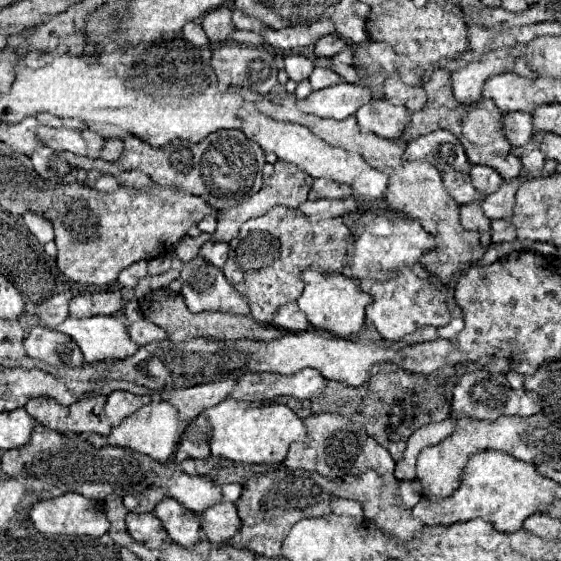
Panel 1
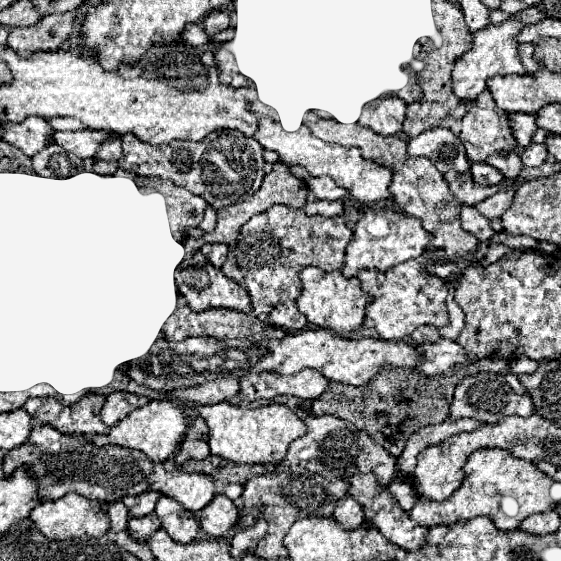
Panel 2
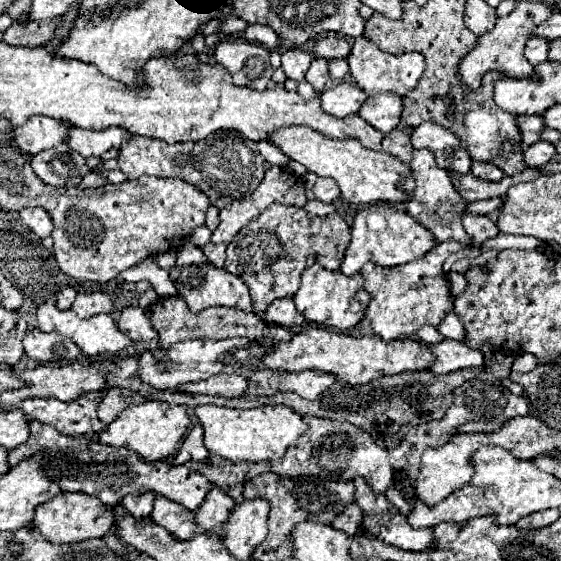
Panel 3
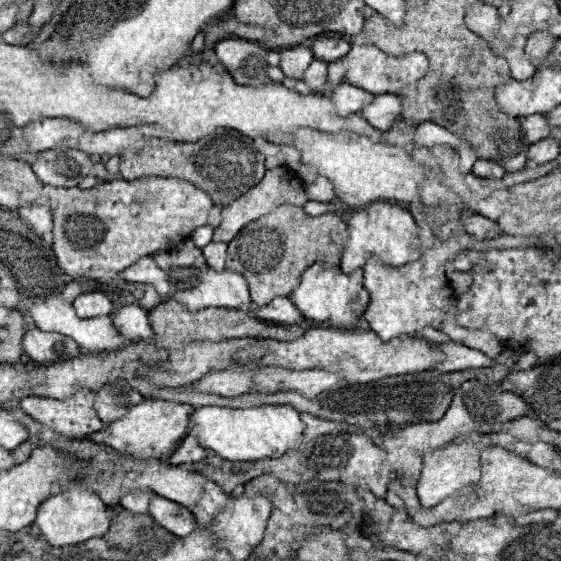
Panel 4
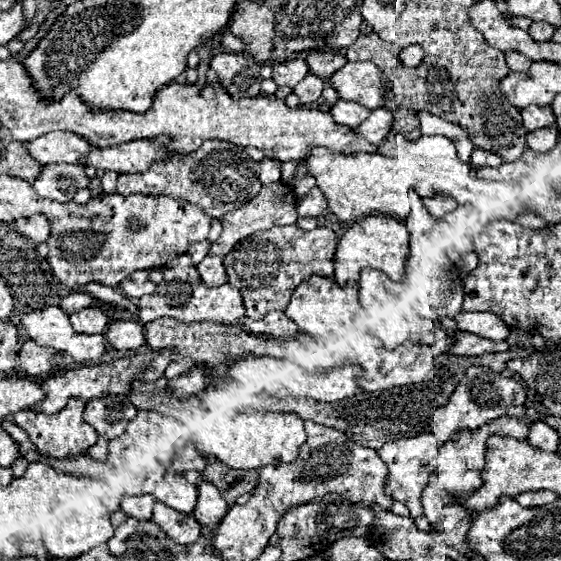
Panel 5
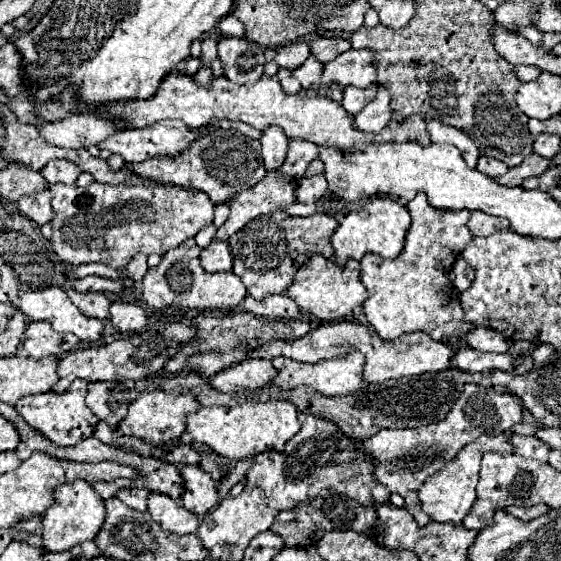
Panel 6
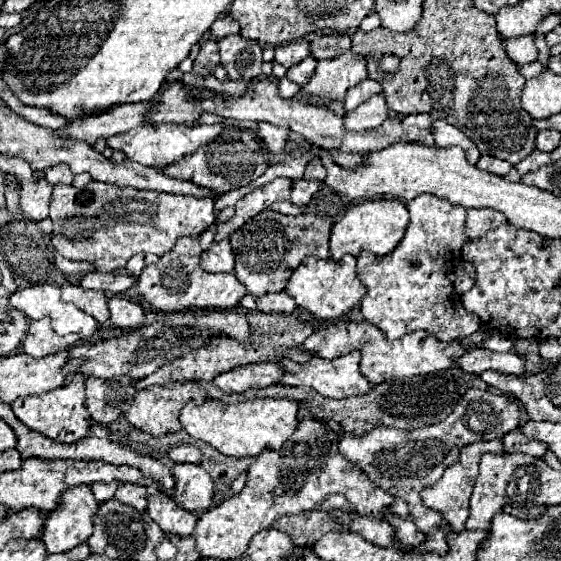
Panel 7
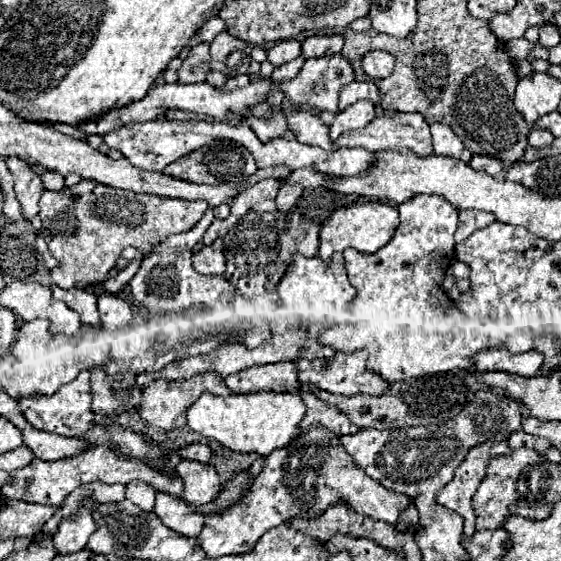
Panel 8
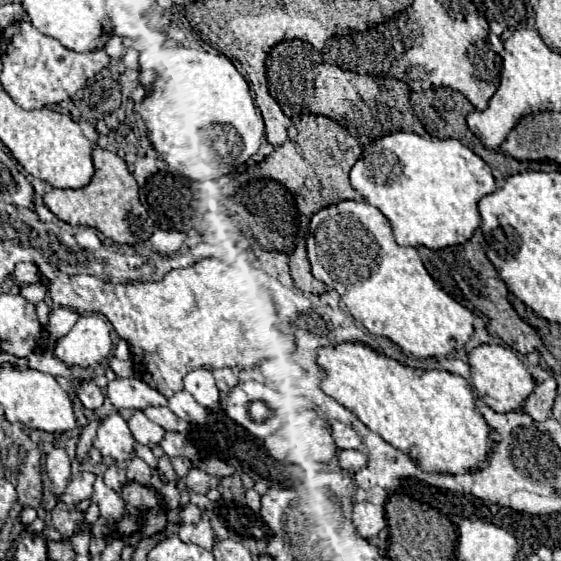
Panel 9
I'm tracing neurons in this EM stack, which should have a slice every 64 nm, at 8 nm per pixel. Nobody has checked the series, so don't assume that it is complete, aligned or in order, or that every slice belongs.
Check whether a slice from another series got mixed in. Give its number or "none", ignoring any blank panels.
9

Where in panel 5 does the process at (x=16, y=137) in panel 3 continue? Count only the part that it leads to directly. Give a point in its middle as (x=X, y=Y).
(x=56, y=147)

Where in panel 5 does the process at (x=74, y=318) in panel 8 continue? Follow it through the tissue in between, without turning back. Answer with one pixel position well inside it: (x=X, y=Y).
(x=51, y=327)

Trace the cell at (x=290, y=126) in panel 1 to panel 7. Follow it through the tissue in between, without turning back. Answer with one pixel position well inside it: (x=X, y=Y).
(x=402, y=170)

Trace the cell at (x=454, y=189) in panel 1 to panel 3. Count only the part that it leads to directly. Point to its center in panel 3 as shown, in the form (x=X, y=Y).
(x=472, y=190)

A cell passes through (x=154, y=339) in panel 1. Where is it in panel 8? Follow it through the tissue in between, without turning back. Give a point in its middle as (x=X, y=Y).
(x=114, y=314)

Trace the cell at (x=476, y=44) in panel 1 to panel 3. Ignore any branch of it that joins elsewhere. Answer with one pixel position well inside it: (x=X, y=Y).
(x=502, y=50)

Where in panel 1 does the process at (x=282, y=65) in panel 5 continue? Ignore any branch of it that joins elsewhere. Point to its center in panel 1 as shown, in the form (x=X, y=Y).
(x=299, y=69)

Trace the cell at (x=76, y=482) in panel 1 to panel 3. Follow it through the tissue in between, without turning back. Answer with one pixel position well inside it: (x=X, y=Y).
(x=79, y=464)

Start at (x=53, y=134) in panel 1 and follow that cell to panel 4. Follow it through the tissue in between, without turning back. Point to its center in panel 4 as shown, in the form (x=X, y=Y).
(x=114, y=142)

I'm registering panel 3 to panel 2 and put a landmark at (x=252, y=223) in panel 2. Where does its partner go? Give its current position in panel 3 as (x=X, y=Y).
(x=252, y=223)

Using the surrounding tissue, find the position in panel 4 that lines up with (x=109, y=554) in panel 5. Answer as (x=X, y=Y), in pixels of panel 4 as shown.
(x=104, y=545)

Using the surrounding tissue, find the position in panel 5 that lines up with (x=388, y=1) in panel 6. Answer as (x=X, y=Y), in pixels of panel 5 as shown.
(x=384, y=16)

